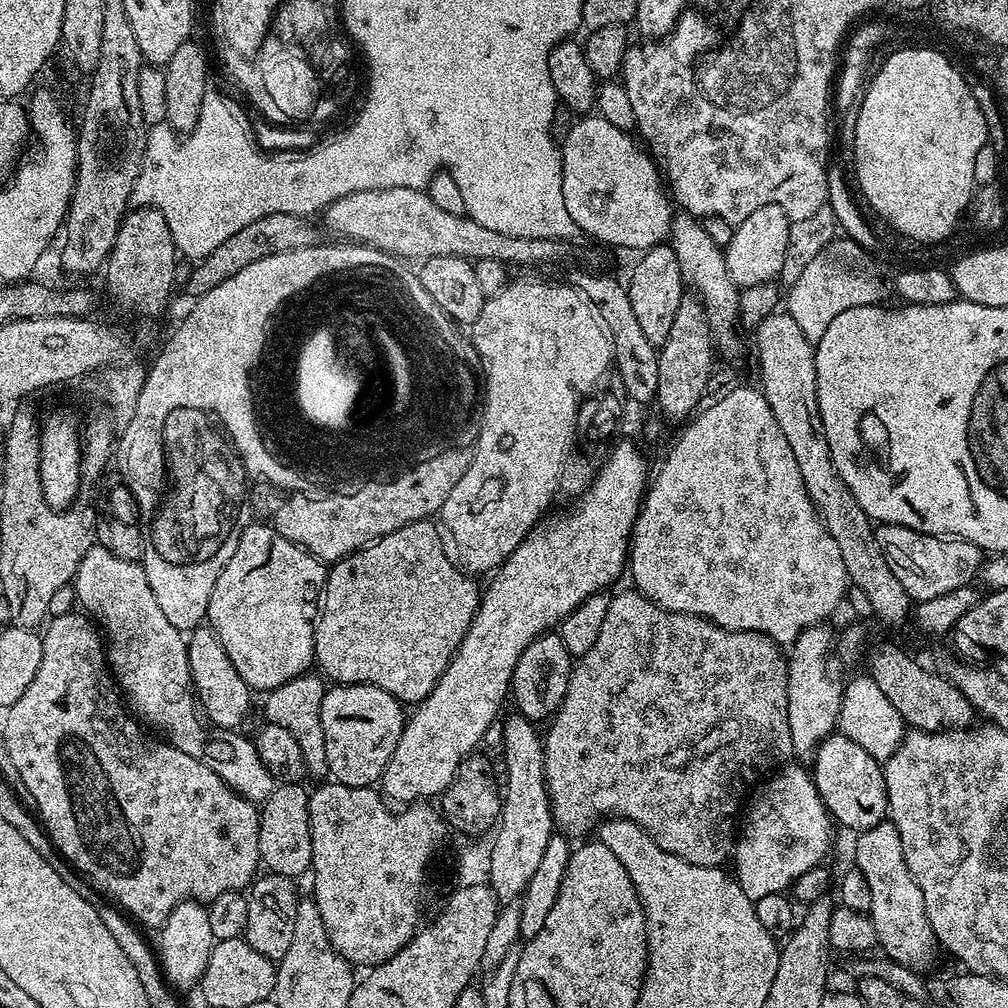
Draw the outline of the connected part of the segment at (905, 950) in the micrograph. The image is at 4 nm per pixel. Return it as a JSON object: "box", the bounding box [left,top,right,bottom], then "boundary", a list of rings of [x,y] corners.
{"box":[854,822,938,970],"boundary":[[[885,822],[859,833],[856,839],[854,867],[866,878],[870,886],[870,906],[867,915],[872,918],[876,943],[883,955],[908,968],[924,970],[928,955],[937,951],[938,941],[926,914],[926,902],[910,866],[906,866],[906,854],[902,854],[902,838],[892,823]]]}

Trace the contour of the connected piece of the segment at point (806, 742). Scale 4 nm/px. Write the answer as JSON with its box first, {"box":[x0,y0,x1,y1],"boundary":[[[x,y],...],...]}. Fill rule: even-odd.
{"box":[788,623,841,761],"boundary":[[[827,623],[815,624],[790,646],[788,662],[788,721],[792,751],[801,761],[813,759],[815,750],[826,737],[837,731],[840,723],[841,681],[836,681],[828,655],[834,652],[834,632]]]}

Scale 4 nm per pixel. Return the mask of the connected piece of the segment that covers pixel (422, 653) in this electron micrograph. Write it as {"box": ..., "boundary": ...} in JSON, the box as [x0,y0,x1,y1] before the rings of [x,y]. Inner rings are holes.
{"box":[315,519,482,706],"boundary":[[[431,519],[410,522],[382,538],[378,538],[372,544],[360,549],[359,552],[351,552],[346,558],[335,561],[327,569],[324,581],[324,591],[322,593],[322,603],[318,608],[318,619],[316,621],[316,658],[315,663],[320,664],[319,671],[323,673],[329,681],[336,684],[373,684],[382,690],[386,690],[396,700],[408,706],[415,706],[432,693],[438,678],[446,670],[446,666],[452,661],[452,656],[458,650],[470,622],[480,605],[482,595],[481,585],[476,585],[471,575],[463,567],[458,566],[455,559],[448,557],[448,552],[444,549],[445,537],[441,529],[432,525]]]}

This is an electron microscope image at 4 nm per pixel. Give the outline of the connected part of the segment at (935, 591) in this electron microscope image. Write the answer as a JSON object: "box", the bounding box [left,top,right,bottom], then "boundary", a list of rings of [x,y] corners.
{"box":[875,524,986,602],"boundary":[[[880,524],[875,529],[878,550],[886,558],[894,578],[902,582],[909,601],[919,602],[938,598],[938,594],[950,594],[962,586],[972,584],[977,579],[980,565],[986,556],[977,544],[950,536],[931,536],[918,530],[910,530],[897,524]]]}

